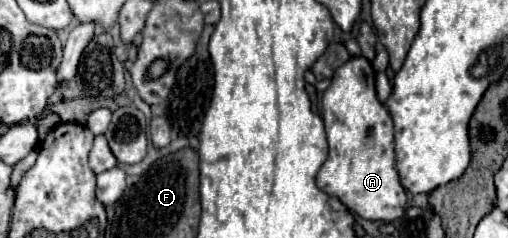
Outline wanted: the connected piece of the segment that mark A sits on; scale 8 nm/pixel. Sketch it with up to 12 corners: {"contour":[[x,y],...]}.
{"contour":[[364,56],[322,96],[316,186],[392,222],[408,196]]}

